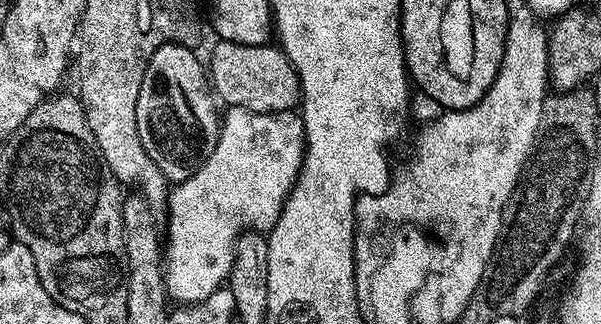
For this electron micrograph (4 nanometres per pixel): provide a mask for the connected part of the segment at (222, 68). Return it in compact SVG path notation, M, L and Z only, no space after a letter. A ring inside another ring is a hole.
M222 40L214 44L216 46L211 50L211 66L209 62L209 81L220 103L227 102L228 107L240 106L249 112L262 114L276 114L282 110L294 111L300 105L299 77L293 64L285 57L278 45L250 46Z

